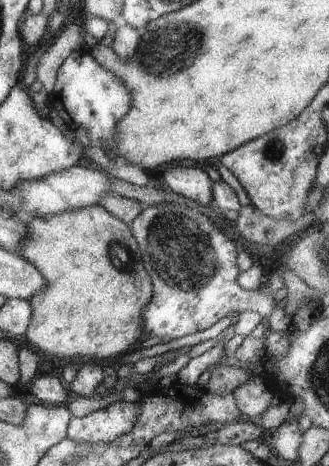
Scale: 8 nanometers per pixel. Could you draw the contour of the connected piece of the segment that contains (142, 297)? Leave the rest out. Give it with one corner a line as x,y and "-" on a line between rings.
99,204
26,219
26,224
27,235
21,242
19,254
36,266
47,281
46,288
30,298
33,314
25,332
26,340
48,356
71,358
77,364
119,359
125,352
130,352
130,346
135,348
146,337
143,308
153,297
154,283
142,264
142,252
129,225

